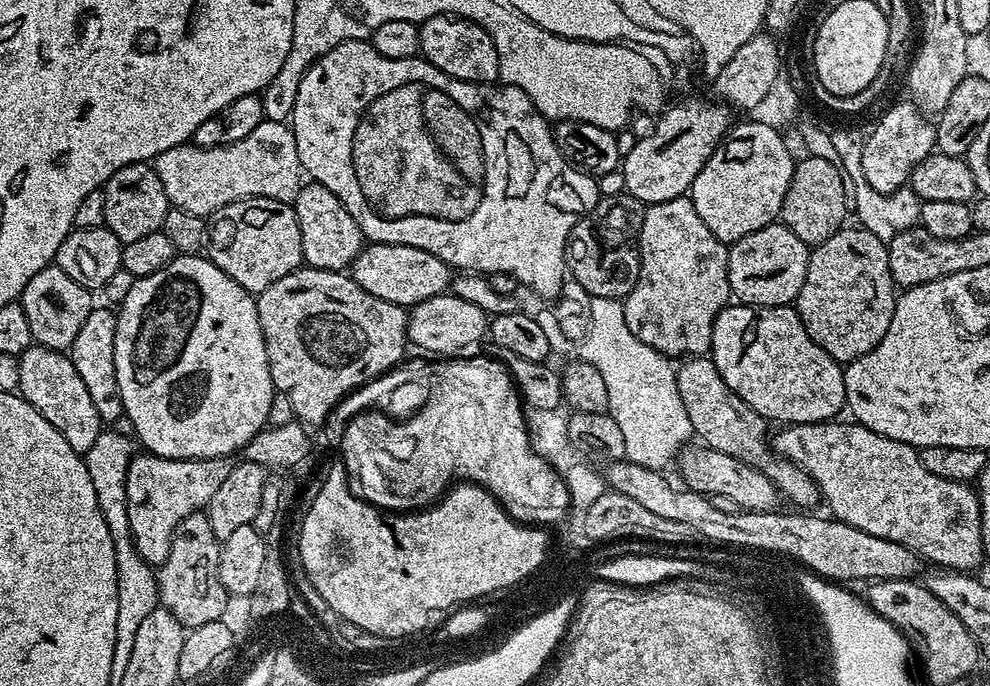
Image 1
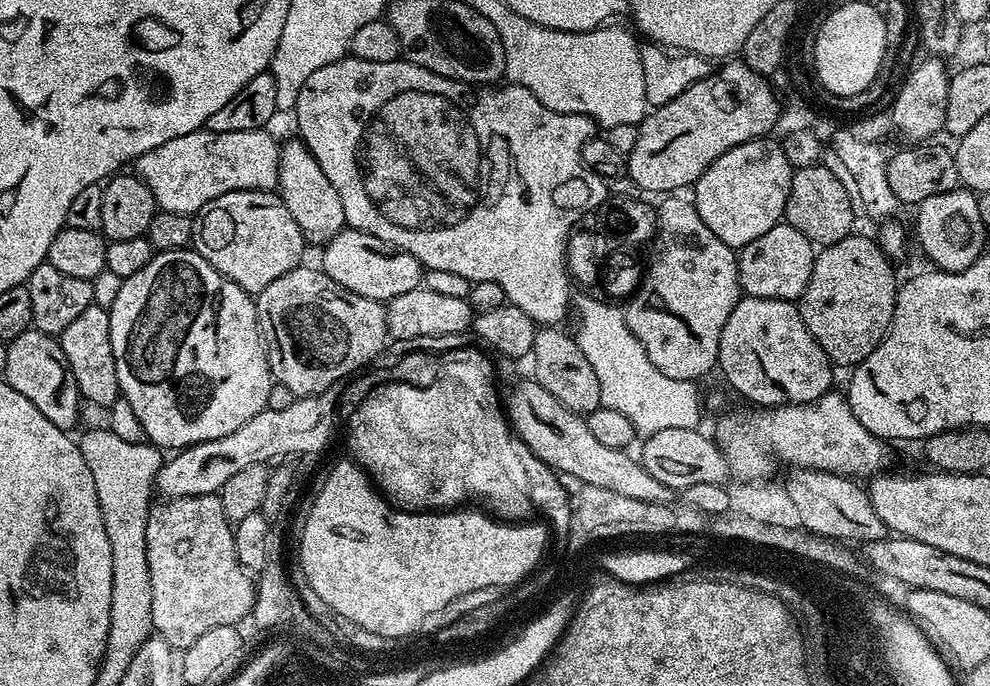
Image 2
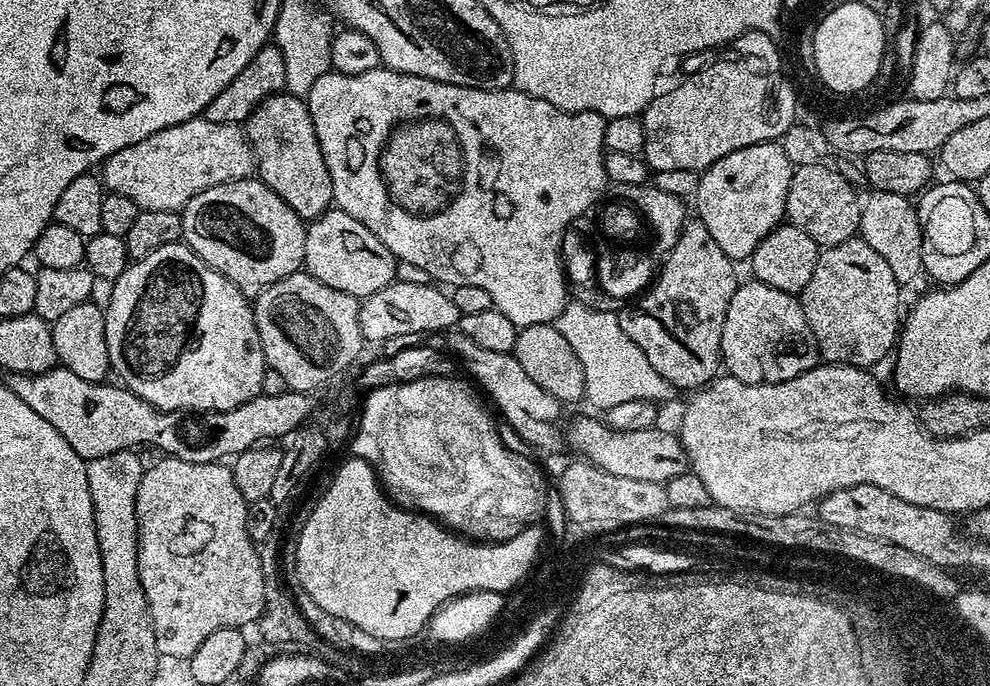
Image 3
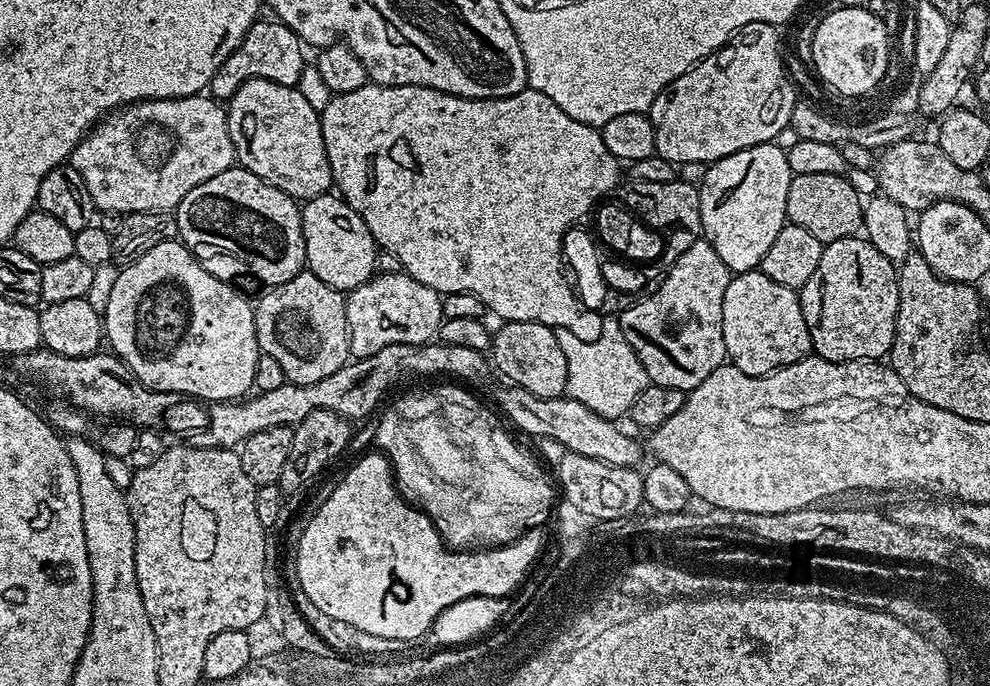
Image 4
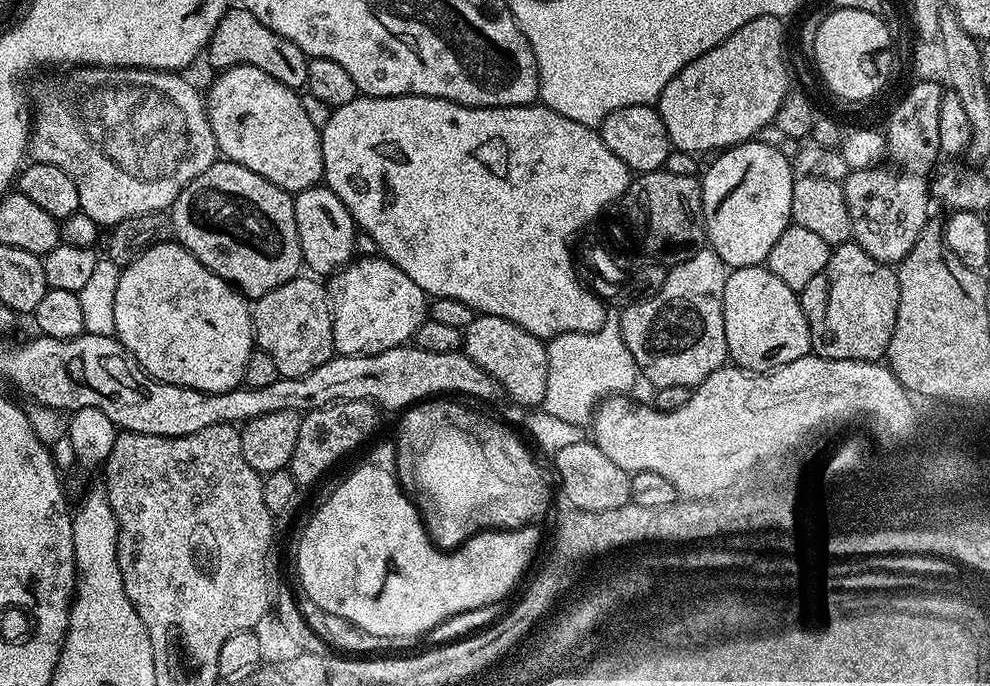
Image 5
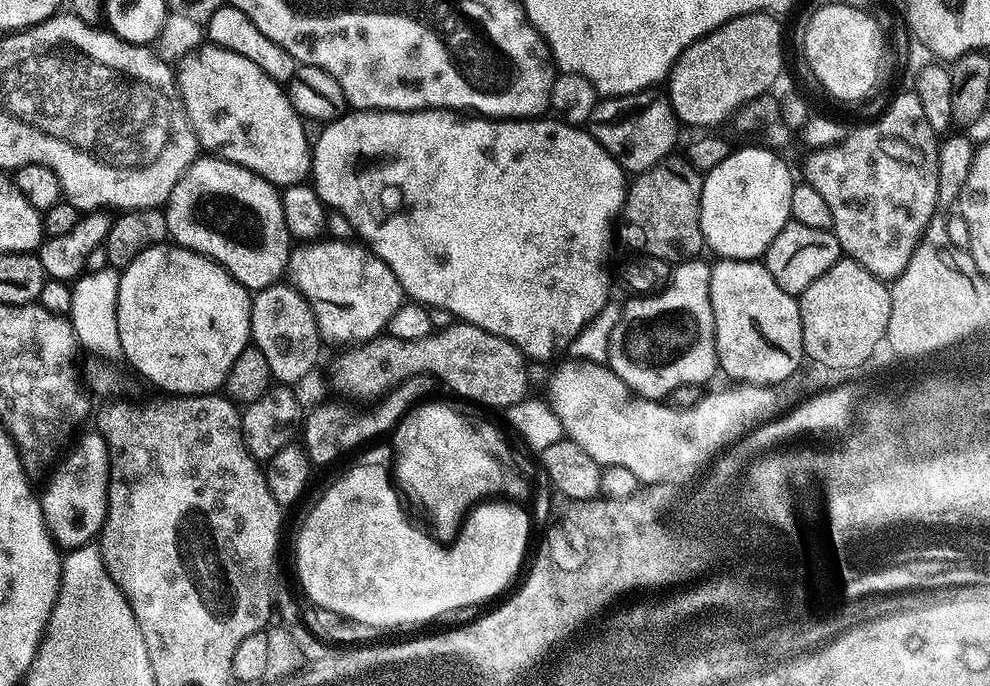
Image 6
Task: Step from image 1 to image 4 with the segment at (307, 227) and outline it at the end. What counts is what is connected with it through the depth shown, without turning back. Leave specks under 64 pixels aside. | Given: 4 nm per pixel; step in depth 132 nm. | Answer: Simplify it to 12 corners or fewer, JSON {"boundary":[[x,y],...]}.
{"boundary":[[254,78],[227,101],[239,167],[297,202],[333,187],[320,112]]}

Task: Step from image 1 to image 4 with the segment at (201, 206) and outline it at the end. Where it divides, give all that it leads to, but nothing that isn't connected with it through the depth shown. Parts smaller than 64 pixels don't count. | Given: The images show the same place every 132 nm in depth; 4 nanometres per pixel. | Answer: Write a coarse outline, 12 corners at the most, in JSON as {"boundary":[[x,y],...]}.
{"boundary":[[208,94],[110,112],[70,157],[104,214],[172,212],[236,163]]}

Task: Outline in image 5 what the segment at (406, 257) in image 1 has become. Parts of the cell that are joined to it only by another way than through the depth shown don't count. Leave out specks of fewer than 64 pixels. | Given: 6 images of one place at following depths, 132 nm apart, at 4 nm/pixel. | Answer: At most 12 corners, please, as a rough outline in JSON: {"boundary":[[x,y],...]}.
{"boundary":[[327,186],[295,193],[303,263],[331,277],[353,259],[356,221]]}

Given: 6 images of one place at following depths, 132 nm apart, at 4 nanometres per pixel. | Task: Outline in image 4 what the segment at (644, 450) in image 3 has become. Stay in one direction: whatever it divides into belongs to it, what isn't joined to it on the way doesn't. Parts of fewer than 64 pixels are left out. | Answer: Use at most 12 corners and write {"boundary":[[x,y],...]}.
{"boundary":[[503,385],[499,411],[574,454],[636,468],[640,444],[568,396]]}

